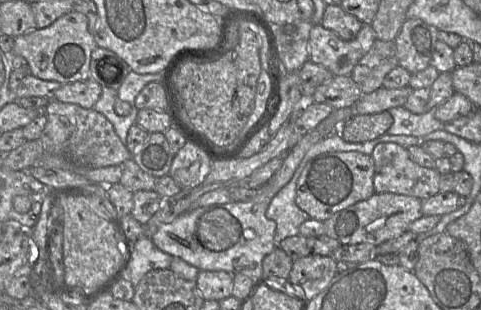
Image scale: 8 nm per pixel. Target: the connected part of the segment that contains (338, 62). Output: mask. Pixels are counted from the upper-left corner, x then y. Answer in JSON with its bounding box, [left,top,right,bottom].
[309,23,376,76]

